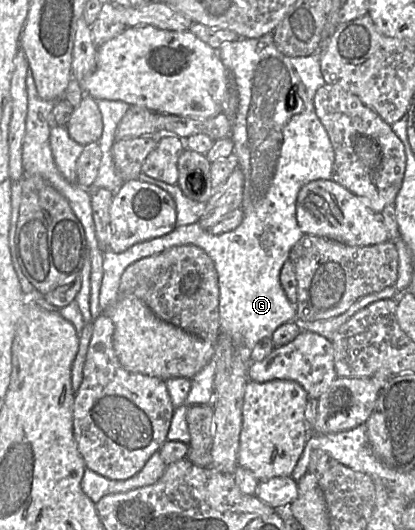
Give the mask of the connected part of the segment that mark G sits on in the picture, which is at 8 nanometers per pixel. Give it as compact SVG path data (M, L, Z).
M268 33L257 39L239 38L224 42L218 48L218 55L226 71L233 76L239 97L238 110L232 123L231 139L234 143L233 155L236 166L244 175L243 196L240 208L243 220L234 230L212 235L203 229L198 221L205 210L205 203L187 198L177 184L170 185L140 173L138 179L160 187L174 200L176 205L176 227L170 233L148 241L137 243L122 253L100 249L91 209L91 193L77 183L67 181L58 170L50 147L48 117L57 100L43 100L38 95L32 71L28 66L26 76L27 117L22 144L22 165L24 174L37 174L45 179L68 201L75 216L81 222L91 259L90 274L90 312L93 318L108 310L119 299L119 284L124 270L132 263L165 252L173 247L194 245L203 249L213 260L218 275L219 287L219 332L228 334L234 349L244 346L252 351L257 342L271 337L282 324L296 320L296 305L289 302L281 286L279 275L292 247L304 235L296 219L296 201L299 190L314 180L332 179L335 153L328 133L316 115L314 96L319 88L326 84L320 67L320 55L313 53L306 57L287 57L275 46L273 34Z

